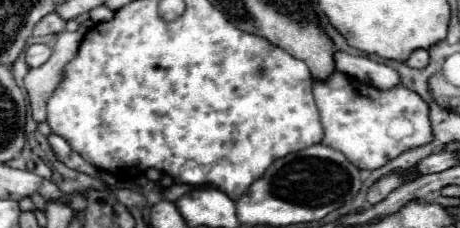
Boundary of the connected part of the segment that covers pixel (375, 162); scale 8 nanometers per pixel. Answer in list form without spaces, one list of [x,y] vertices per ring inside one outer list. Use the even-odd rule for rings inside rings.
[[[335,72],[325,82],[313,82],[313,96],[323,124],[323,144],[343,152],[357,168],[375,170],[399,154],[433,142],[427,102],[411,94],[405,86],[377,90],[343,72]]]

